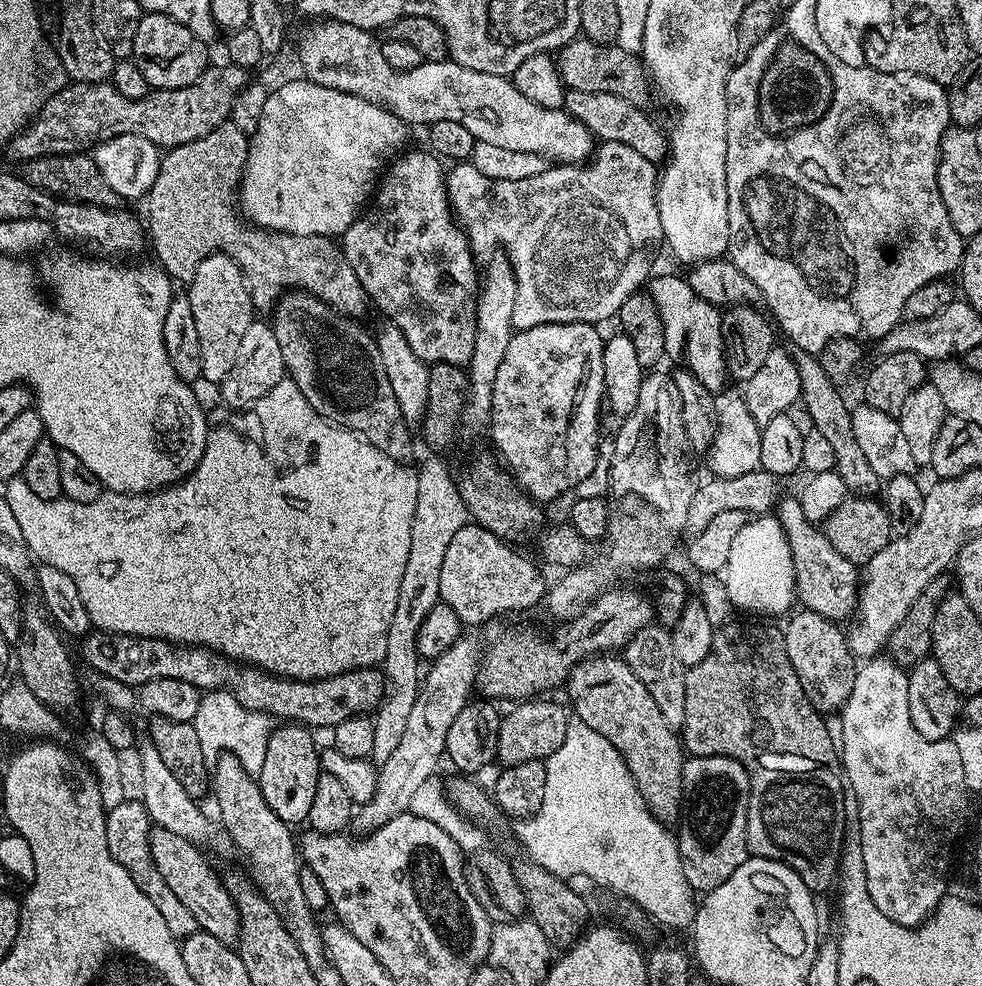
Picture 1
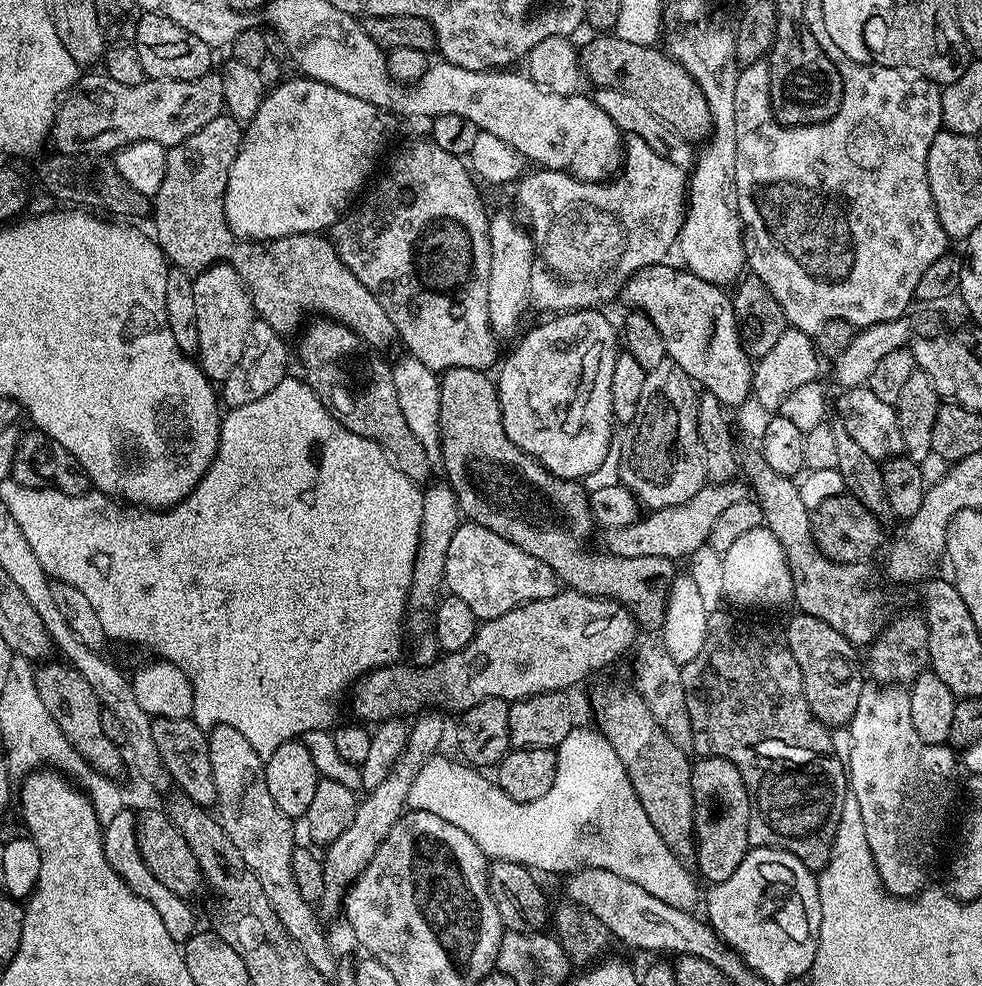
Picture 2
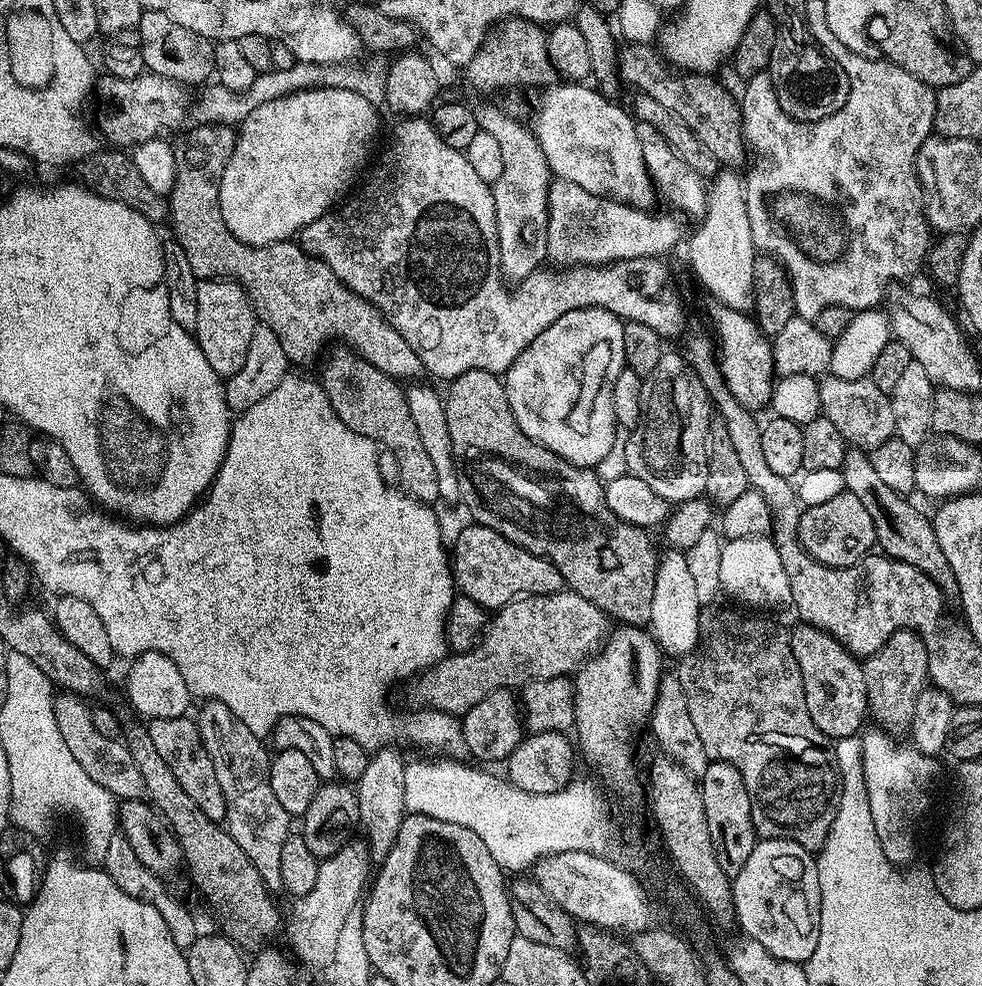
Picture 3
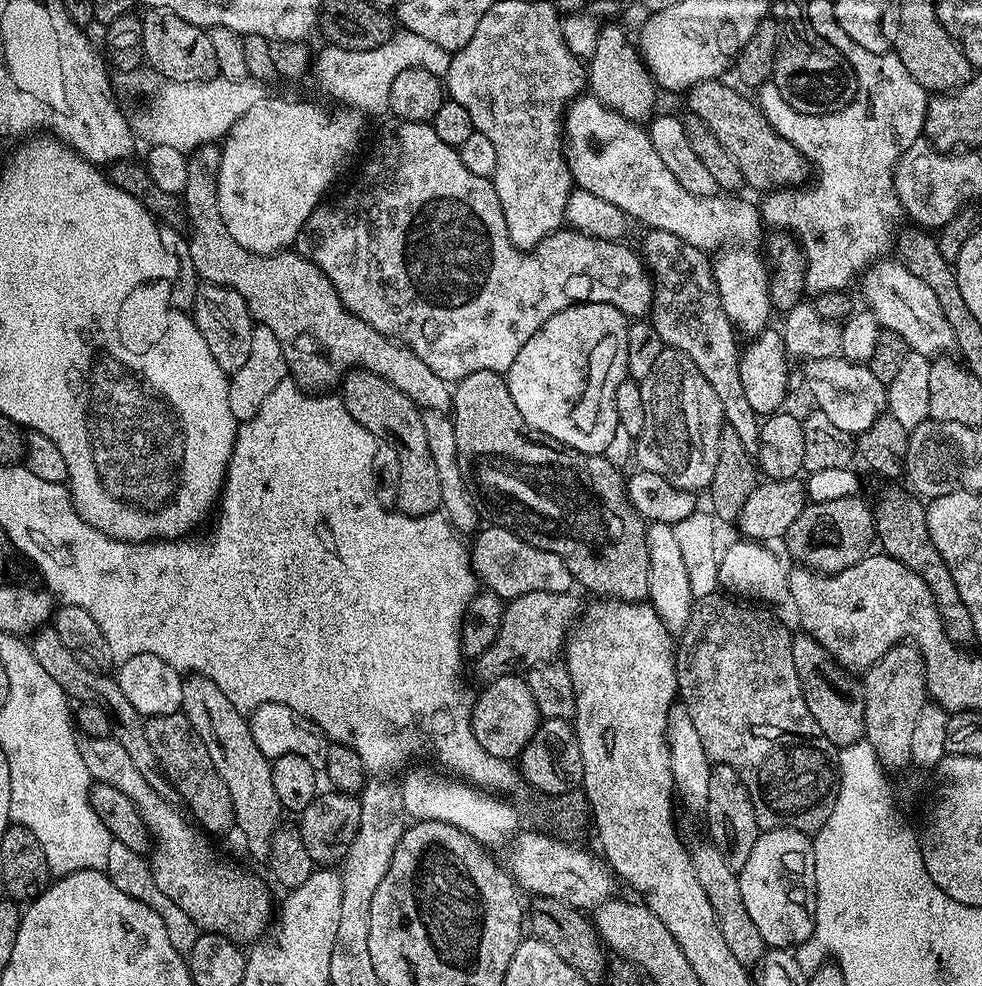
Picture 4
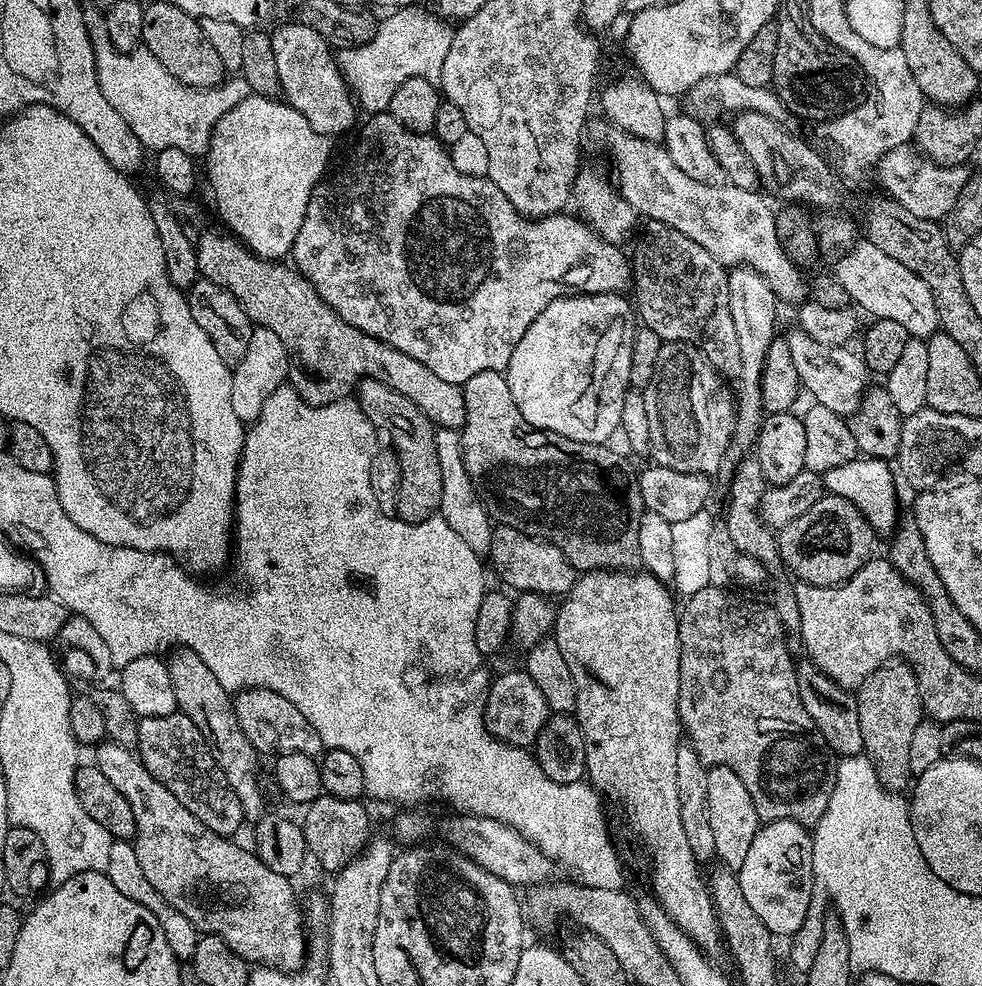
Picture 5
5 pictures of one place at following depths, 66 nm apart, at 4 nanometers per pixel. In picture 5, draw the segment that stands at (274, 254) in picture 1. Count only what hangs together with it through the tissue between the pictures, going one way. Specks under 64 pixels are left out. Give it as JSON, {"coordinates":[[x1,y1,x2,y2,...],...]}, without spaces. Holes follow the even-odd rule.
{"coordinates":[[219,231,204,232,195,241,199,275,234,294,253,325,274,330,282,338,291,364,288,380,306,403,343,400,353,395,359,381,377,380,410,398,436,428,463,428,466,402,461,385,442,382,418,358,410,358,410,354,402,354,402,350,394,350,394,346,350,326,291,263,255,256,235,235]]}

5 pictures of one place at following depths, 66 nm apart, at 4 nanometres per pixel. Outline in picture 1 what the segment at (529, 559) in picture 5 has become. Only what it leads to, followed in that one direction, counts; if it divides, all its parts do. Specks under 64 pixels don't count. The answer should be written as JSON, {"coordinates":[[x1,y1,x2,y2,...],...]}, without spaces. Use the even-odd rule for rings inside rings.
{"coordinates":[[469,522,454,534,446,558,442,558,440,599,460,615,468,624,484,624,495,616,507,612,524,612,539,605,546,595,544,576,532,560,515,552,511,543,505,542,480,524]]}

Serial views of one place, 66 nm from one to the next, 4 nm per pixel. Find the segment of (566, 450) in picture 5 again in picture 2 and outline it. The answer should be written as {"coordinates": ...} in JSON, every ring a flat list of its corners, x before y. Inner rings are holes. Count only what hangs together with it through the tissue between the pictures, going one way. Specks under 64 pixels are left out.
{"coordinates":[[448,368,440,376,440,437,442,438,442,456,444,458,442,472,443,475,448,475,446,483,456,496,456,501,460,503,461,513,471,523,478,526,486,526,486,530,494,530,494,534,506,538,506,542,514,542,514,546,518,546,518,550,526,550,526,554,534,554,534,558,542,558,542,562,546,562,546,566,550,566,550,570,554,570,557,580,567,585,571,591,581,592,587,596,603,596,605,600,617,600,618,603,624,605,635,616,636,623,641,629,649,628,650,631,659,633,664,627,668,595,678,575,678,569,675,568,677,565,665,557,616,557,607,554,603,550,591,552,588,549,588,539,592,536,592,528,594,529,589,493,586,491,583,483,574,480,563,480,554,473,548,472,534,457,526,454,518,446,514,446,514,442,510,442,510,438,506,438,506,430,502,426,500,399,496,393,493,377,491,375,488,377,488,375,487,371,478,368]]}

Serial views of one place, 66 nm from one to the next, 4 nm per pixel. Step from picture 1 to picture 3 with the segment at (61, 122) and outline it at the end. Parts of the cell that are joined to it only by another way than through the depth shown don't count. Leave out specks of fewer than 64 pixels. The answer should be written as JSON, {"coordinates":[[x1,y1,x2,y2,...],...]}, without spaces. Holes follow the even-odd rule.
{"coordinates":[[145,74,138,78,118,78,101,75,94,89,95,99,100,99,99,135,109,140,109,145,120,150,132,150,136,145,167,137,184,120,185,89,176,80,165,76]]}

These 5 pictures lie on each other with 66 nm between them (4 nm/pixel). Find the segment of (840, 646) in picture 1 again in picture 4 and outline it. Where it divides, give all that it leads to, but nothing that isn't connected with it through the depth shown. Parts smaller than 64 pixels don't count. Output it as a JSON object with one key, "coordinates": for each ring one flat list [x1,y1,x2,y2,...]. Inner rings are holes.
{"coordinates":[[796,634,792,637,794,670,798,670,798,682,806,698,818,730,830,738,837,749,850,746,864,739,864,690,861,681,853,673,843,669,818,641,807,634]]}

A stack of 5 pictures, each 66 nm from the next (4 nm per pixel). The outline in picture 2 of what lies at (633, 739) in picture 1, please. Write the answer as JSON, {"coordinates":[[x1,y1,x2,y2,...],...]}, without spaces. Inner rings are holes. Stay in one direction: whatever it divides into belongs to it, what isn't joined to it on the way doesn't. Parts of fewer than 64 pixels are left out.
{"coordinates":[[596,684,592,688,592,712,596,715,595,727,614,746,618,762,626,770,634,786,646,818,650,818,654,830,662,834,662,842,679,860,688,862,697,855,694,835,694,798,692,797,692,765,687,751,670,742,670,734,658,726,650,706,635,687,624,684]]}

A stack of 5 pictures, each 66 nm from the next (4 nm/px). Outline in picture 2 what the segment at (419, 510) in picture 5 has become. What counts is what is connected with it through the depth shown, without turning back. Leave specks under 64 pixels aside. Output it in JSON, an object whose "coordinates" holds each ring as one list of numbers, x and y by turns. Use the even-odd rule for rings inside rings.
{"coordinates":[[316,318,305,323,302,328,304,337,300,340,300,364,304,367,302,379,305,384,309,384,318,394,318,398,327,406,334,419,339,424,347,424,348,429,354,434,358,434,367,440,373,440,383,452,387,452,392,464,406,474,406,478,417,482,424,482,428,475,433,475,433,468,426,458,426,450,422,450,418,438,414,438,414,433,410,431,410,426,406,423,406,417,398,406,398,390,394,390,394,378,392,377,392,364,389,361,379,360,379,355,374,354,373,349,368,347,368,343,354,330,336,323,327,318]]}

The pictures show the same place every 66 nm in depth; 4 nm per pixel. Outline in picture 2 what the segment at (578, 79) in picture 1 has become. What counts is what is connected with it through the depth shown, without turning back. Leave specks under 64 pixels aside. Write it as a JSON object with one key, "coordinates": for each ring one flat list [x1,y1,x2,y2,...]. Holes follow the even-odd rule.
{"coordinates":[[596,34,592,37,585,48,579,49,580,66,584,70,587,83,596,88,609,88,610,90,622,90,622,94,630,94,634,98,638,98,638,102,642,102,649,108,655,116,662,118,662,122,666,122,680,136,689,142,707,141,712,131,712,115,708,109,706,98,702,94,702,90,694,82,694,78,690,78,690,74,677,64,666,52,659,47,651,48,647,42,630,42,623,35,617,34]]}

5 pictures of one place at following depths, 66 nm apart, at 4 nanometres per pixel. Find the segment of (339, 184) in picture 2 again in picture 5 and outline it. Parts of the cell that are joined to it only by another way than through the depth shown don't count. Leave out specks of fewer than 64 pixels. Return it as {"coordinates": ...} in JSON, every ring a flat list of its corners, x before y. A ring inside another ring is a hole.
{"coordinates":[[250,94,238,102,230,114,222,114,218,126,214,126,212,131,206,161,212,196,224,219,223,227,239,237,244,247,249,248,255,256,262,256,265,260,287,257,294,246,298,229,302,227,310,194,329,171,328,159,332,156,332,144,329,137,312,130,298,110,270,96]]}

